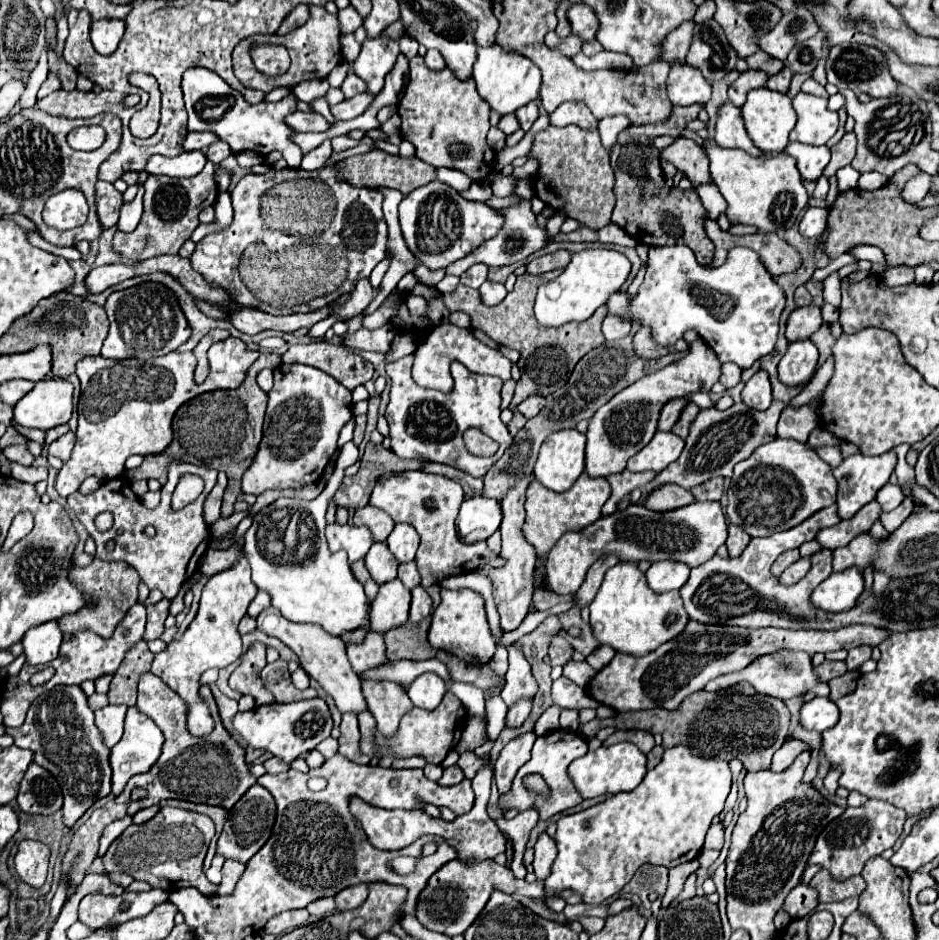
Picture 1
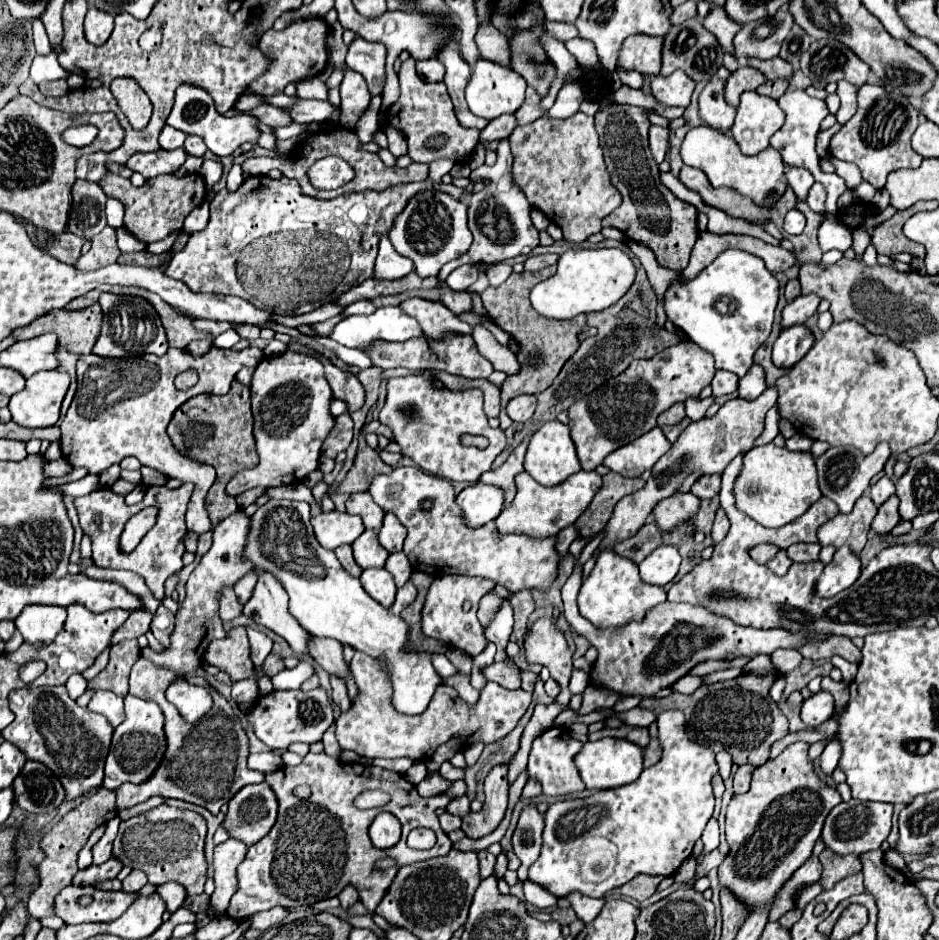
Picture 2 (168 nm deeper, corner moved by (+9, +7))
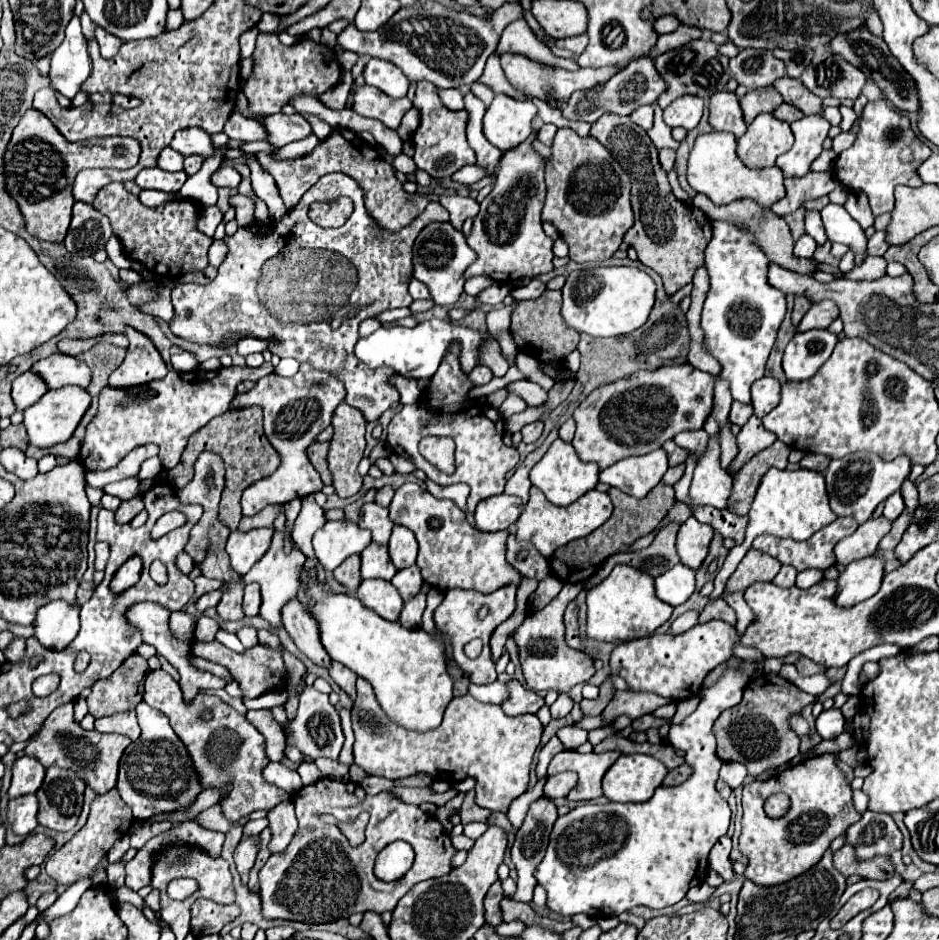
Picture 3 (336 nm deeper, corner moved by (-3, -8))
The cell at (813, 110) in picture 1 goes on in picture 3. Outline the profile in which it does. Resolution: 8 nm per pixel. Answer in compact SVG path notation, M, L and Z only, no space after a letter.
M806 115L790 127L796 141L788 153L778 157L776 165L782 169L784 177L804 177L810 173L812 161L822 153L830 123L822 115Z

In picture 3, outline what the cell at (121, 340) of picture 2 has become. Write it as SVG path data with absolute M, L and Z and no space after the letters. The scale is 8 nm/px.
M124 327L124 335L130 341L128 353L122 365L110 375L110 385L132 387L166 377L168 365L152 341L140 331L134 331L134 327Z

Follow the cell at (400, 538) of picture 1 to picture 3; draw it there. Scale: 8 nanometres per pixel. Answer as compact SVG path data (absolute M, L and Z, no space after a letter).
M396 525L388 543L390 549L390 559L394 561L396 569L404 569L416 563L416 553L418 553L418 543L414 539L414 533L406 527Z

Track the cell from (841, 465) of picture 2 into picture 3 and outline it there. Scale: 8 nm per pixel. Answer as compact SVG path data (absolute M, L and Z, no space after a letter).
M852 453L842 459L834 459L826 471L830 507L840 517L854 517L858 523L866 523L874 513L876 505L900 489L908 473L910 459L904 455L896 457L894 461L878 459L878 455L874 453Z

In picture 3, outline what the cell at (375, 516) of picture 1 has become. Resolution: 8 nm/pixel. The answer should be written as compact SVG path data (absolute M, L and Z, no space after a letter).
M364 503L358 525L360 525L362 529L372 531L372 541L374 541L374 543L388 545L388 539L390 539L390 535L392 535L394 523L390 521L386 507L382 507L382 505L378 505L378 503Z

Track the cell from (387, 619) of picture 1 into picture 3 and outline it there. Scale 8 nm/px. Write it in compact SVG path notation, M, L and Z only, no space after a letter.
M366 579L358 587L356 595L366 607L374 609L380 617L384 617L388 621L398 621L398 617L404 609L404 601L402 601L400 593L390 585L390 581Z

